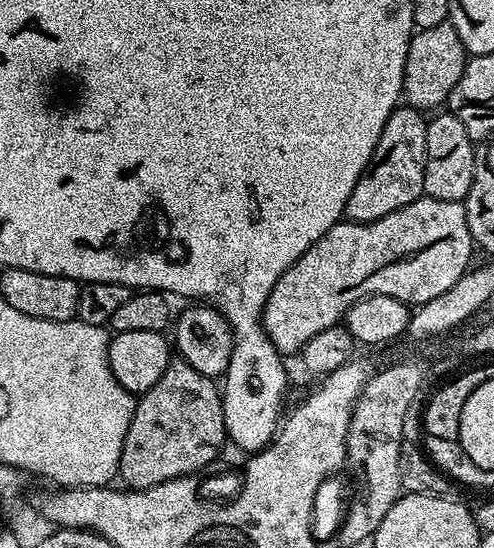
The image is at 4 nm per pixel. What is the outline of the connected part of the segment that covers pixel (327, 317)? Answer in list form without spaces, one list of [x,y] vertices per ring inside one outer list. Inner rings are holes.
[[[421,197],[369,223],[335,223],[278,277],[264,306],[264,332],[282,353],[298,353],[314,333],[337,326],[359,299],[385,295],[419,305],[446,293],[469,270],[472,251],[463,202]]]

